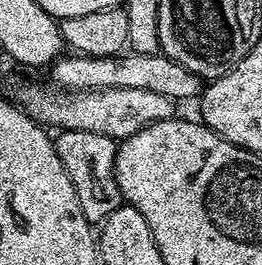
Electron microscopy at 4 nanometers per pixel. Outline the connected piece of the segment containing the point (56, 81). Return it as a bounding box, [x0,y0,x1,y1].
[50,53,204,101]

